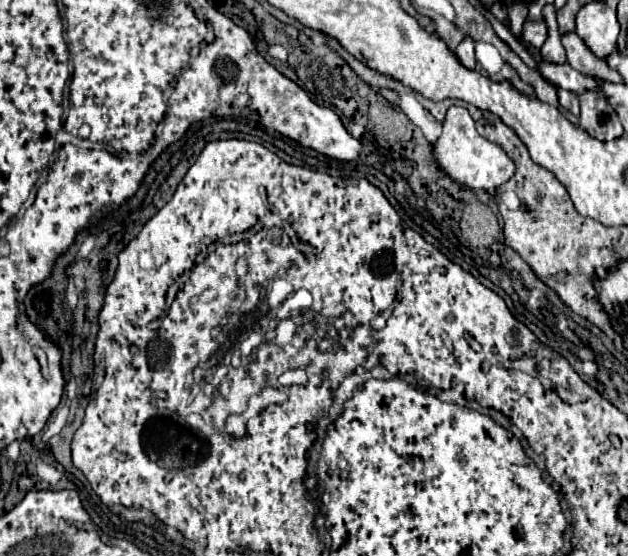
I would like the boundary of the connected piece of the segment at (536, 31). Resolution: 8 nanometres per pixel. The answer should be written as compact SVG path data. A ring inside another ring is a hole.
M527 21L523 27L523 41L521 41L523 47L526 50L529 50L529 47L540 49L545 41L547 41L547 25L543 21L539 23Z

